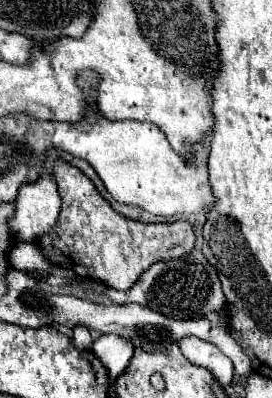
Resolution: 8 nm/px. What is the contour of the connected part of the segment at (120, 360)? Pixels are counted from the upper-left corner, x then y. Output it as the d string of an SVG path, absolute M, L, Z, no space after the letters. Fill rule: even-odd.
M100 336L98 342L94 342L92 350L108 370L110 380L116 380L116 376L120 376L120 372L126 370L128 360L134 354L134 348L130 342L124 342L124 338L112 338L112 336Z

